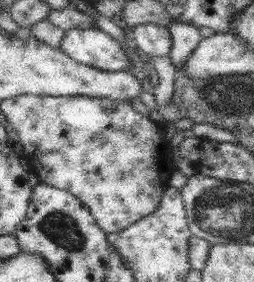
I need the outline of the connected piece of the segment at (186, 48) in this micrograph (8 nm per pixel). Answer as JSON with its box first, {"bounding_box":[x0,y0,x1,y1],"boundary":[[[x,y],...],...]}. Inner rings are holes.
{"bounding_box":[167,21,204,72],"boundary":[[[176,21],[167,25],[167,28],[171,30],[171,38],[173,38],[170,59],[176,67],[176,72],[183,72],[204,37],[199,33],[198,27],[185,22]]]}

